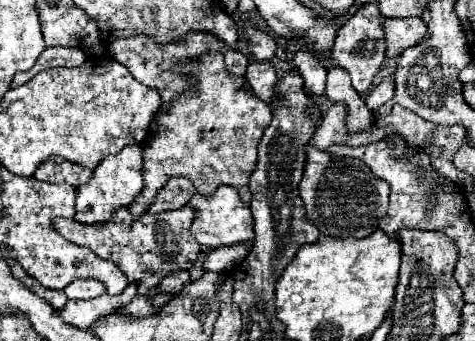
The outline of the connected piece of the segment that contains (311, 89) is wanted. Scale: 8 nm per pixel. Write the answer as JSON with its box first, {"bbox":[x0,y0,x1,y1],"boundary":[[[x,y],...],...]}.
{"bbox":[293,49,327,95],"boundary":[[[305,49],[305,51],[299,51],[293,61],[295,61],[295,65],[297,65],[297,69],[299,69],[299,73],[301,73],[303,81],[305,81],[307,93],[323,95],[325,93],[327,69],[321,65],[319,57],[313,51]]]}

